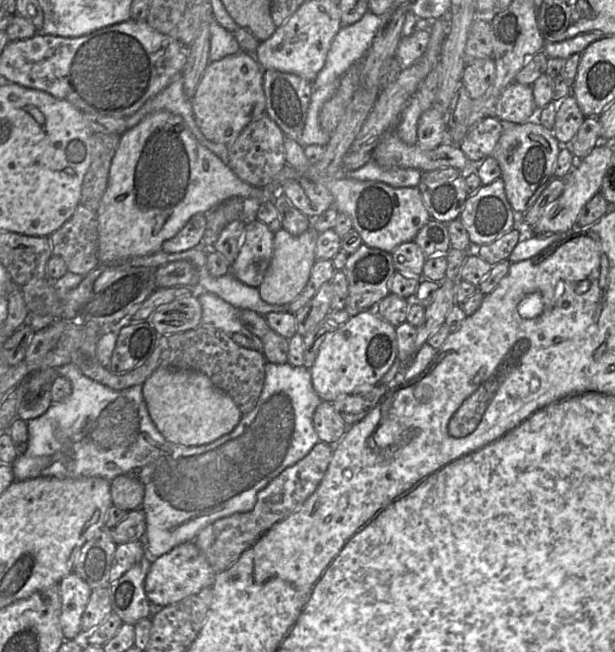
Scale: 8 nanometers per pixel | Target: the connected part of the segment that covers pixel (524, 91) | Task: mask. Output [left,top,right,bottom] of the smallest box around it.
[494,82,538,124]

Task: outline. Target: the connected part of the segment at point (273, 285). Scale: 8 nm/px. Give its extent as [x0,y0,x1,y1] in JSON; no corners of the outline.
[258,226,318,305]

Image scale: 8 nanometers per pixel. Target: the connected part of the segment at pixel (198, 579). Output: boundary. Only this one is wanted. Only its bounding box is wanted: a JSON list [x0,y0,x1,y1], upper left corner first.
[144,541,215,608]

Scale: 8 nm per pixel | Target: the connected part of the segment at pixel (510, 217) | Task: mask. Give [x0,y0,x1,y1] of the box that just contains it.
[459,177,518,249]

